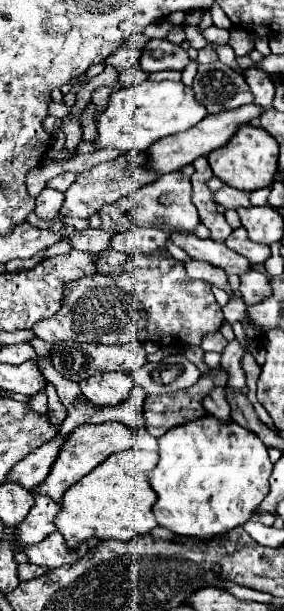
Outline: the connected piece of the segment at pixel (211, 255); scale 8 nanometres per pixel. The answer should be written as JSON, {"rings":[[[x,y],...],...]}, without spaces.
{"rings":[[[171,233],[169,241],[187,251],[191,259],[207,261],[215,267],[223,267],[227,273],[245,273],[249,269],[247,259],[243,255],[235,255],[225,243],[215,243],[215,239],[199,239],[197,235],[187,233]]]}

